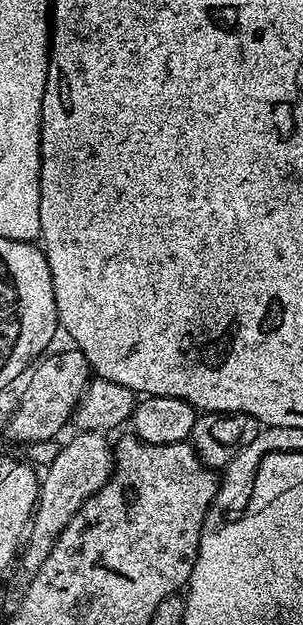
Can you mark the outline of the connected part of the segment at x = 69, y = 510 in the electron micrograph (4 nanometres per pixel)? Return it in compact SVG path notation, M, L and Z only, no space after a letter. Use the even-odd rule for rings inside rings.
M79 432L70 442L63 444L56 455L56 459L44 469L44 476L40 481L38 503L28 529L28 536L24 541L24 548L20 553L20 563L32 575L44 563L44 559L52 551L60 531L80 511L80 507L104 483L114 471L114 455L111 442L105 441L102 433Z

